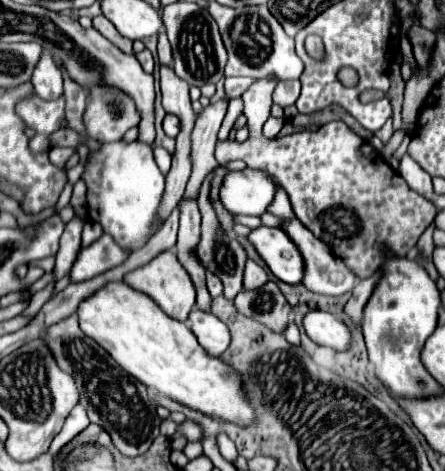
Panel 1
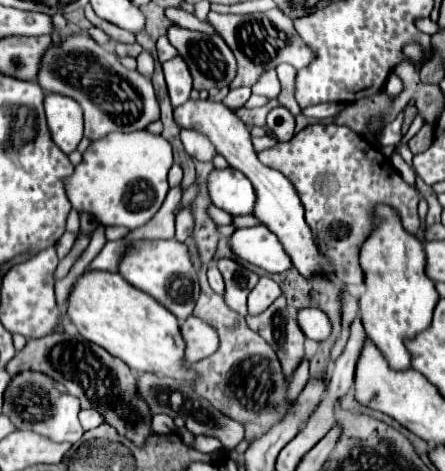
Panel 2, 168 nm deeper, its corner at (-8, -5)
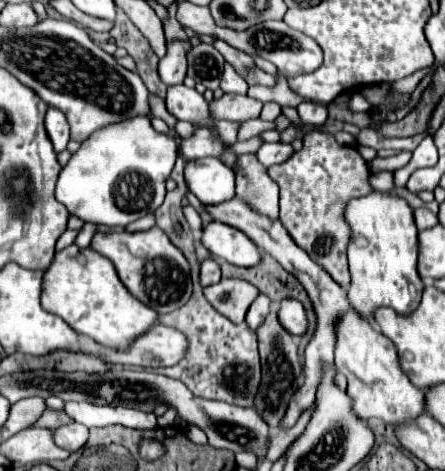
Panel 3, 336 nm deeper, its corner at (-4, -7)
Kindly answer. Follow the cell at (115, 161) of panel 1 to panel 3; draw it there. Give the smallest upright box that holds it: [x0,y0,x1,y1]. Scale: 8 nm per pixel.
[56,116,176,226]

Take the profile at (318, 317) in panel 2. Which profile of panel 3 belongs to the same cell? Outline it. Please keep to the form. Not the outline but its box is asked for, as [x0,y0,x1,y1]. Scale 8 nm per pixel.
[278,300,308,336]

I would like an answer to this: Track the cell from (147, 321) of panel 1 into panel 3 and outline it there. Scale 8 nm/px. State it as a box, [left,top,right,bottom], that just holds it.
[40,244,158,348]

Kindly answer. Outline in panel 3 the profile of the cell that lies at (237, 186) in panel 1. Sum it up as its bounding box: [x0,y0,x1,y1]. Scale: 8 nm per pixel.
[184,158,234,204]

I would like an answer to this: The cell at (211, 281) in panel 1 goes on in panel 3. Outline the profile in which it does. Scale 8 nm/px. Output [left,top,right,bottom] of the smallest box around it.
[200,258,222,286]

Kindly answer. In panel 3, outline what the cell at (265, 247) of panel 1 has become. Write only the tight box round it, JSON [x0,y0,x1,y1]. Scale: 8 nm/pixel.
[202,222,260,266]

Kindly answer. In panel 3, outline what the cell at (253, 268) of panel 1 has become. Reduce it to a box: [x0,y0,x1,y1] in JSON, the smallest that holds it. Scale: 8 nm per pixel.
[246,294,270,330]

